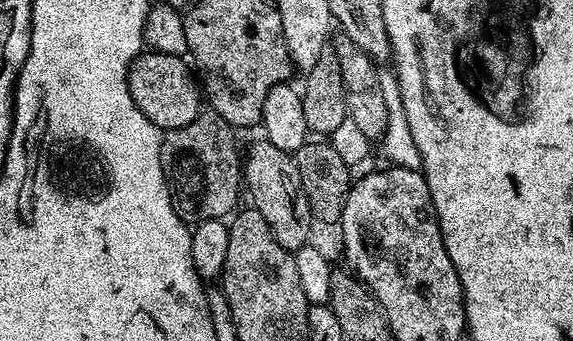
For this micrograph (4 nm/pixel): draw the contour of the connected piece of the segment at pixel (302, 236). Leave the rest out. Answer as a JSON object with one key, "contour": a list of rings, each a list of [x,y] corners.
{"contour":[[[258,140],[249,146],[249,158],[243,162],[243,182],[253,193],[252,209],[267,220],[275,240],[284,250],[296,252],[310,245],[309,233],[315,229],[313,213],[303,192],[303,180],[299,180],[296,157],[288,150],[275,148],[275,144]]]}

